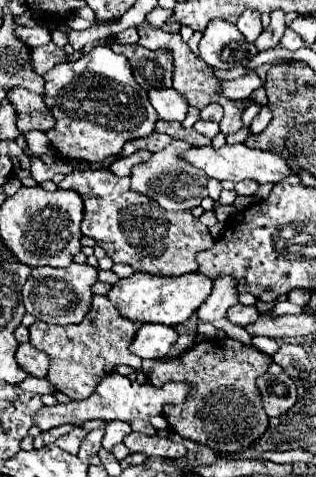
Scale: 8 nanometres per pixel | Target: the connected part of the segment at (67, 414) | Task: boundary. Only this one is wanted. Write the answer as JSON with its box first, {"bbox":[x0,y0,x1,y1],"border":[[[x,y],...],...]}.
{"bbox":[36,375,192,431],"border":[[[106,375],[100,385],[96,387],[96,391],[82,401],[72,401],[68,405],[54,405],[54,407],[44,407],[38,415],[36,415],[36,425],[44,431],[54,429],[58,425],[70,423],[70,425],[82,425],[84,421],[90,419],[104,419],[104,421],[130,421],[130,419],[144,419],[150,421],[152,417],[160,417],[164,415],[162,407],[164,405],[180,405],[188,401],[192,385],[190,383],[166,383],[162,387],[154,387],[150,381],[146,381],[144,385],[138,385],[136,381],[130,381],[128,377],[122,375]]]}

